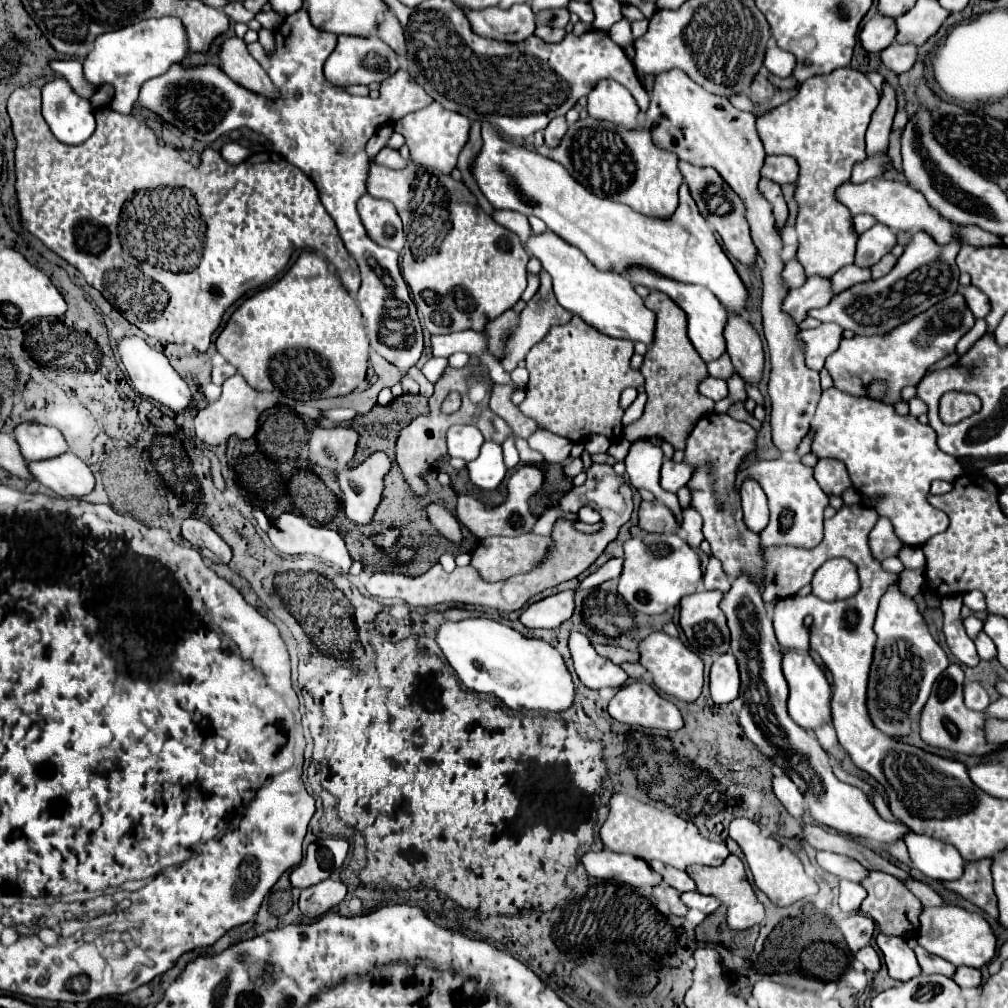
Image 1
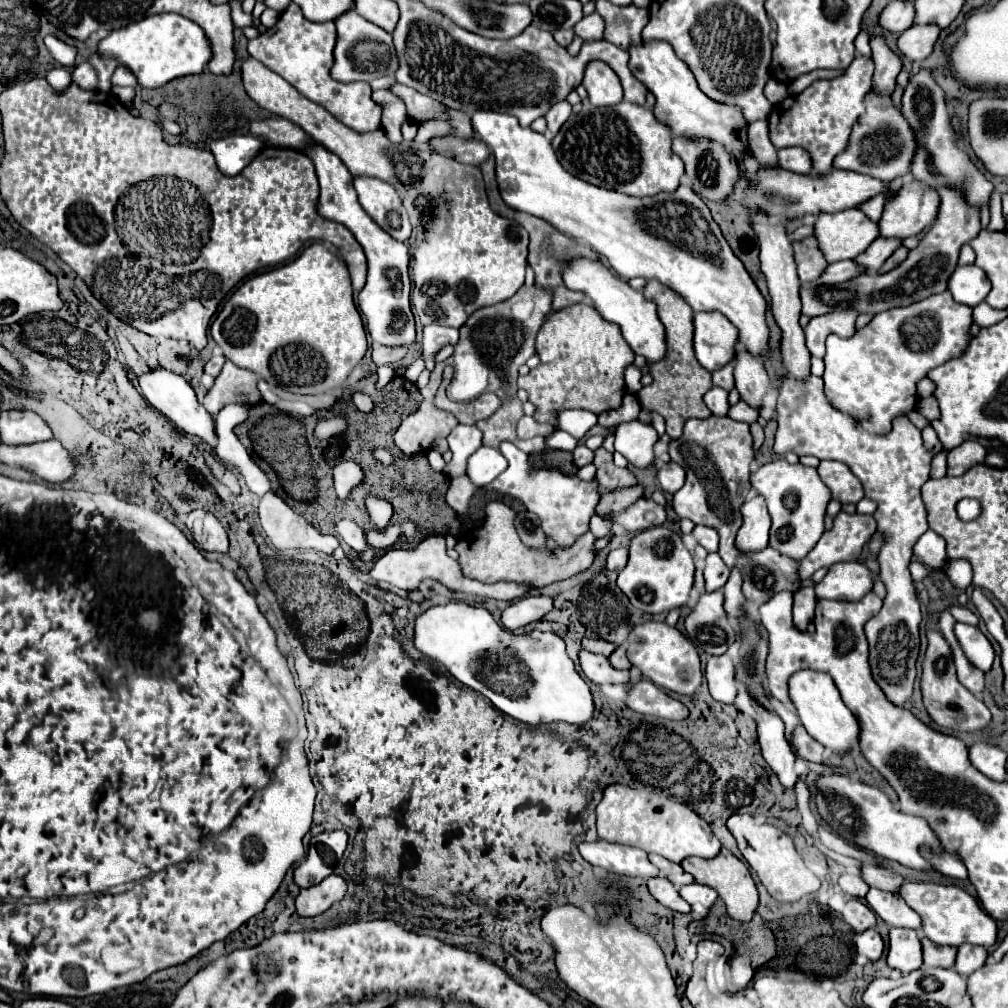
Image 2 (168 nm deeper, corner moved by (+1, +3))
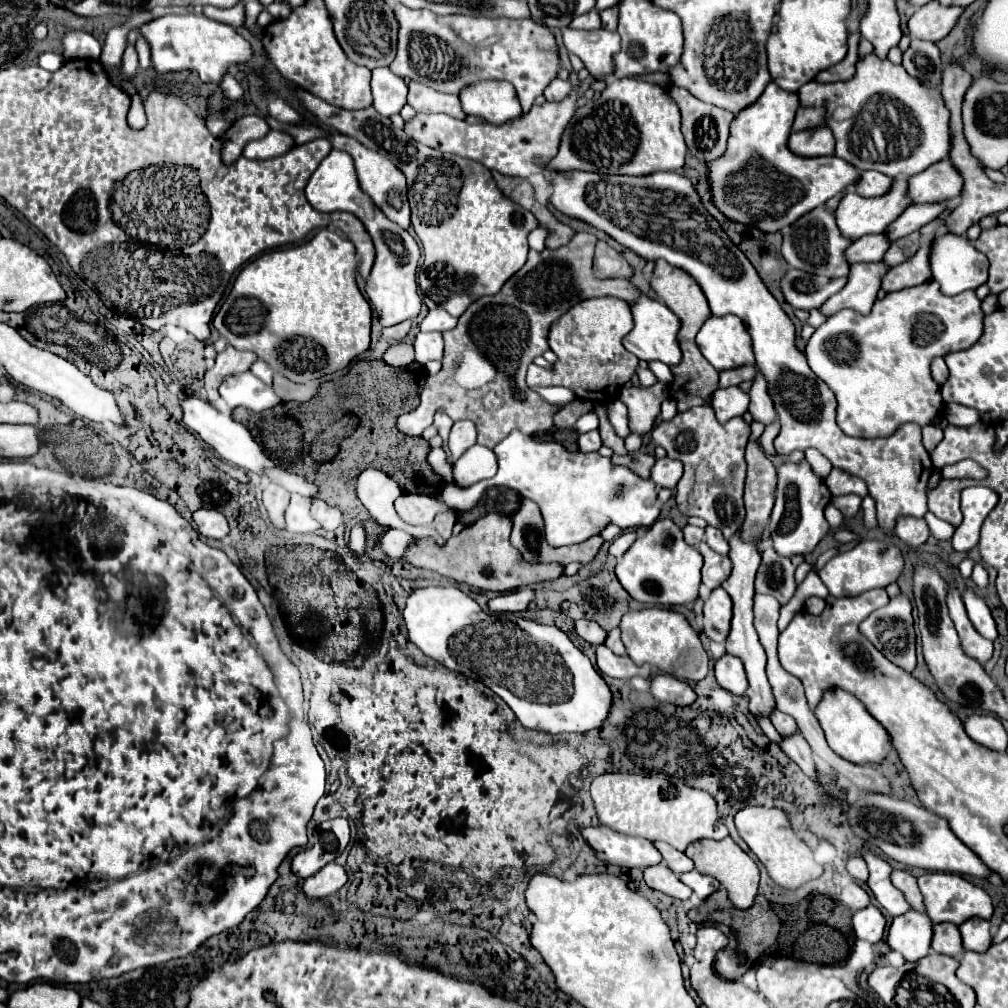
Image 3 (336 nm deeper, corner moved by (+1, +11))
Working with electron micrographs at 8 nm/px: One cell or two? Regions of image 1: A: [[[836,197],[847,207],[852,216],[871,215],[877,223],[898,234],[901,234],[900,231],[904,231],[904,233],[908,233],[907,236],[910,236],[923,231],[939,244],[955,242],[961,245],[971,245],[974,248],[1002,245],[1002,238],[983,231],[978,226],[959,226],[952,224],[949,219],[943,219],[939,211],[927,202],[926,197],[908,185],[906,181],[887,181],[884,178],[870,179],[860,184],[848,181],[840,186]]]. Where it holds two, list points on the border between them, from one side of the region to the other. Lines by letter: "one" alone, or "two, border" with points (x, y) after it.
A: one

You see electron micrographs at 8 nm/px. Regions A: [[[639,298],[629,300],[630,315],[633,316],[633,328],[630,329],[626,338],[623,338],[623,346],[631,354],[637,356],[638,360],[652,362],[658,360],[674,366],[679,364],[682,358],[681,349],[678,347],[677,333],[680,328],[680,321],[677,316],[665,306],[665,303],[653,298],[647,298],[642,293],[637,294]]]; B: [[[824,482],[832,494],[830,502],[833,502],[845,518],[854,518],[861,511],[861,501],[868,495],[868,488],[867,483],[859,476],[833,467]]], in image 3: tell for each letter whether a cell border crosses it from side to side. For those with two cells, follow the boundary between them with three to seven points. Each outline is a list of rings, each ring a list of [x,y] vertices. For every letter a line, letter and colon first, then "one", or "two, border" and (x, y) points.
A: one
B: two, border (832, 497), (856, 493), (861, 499)

